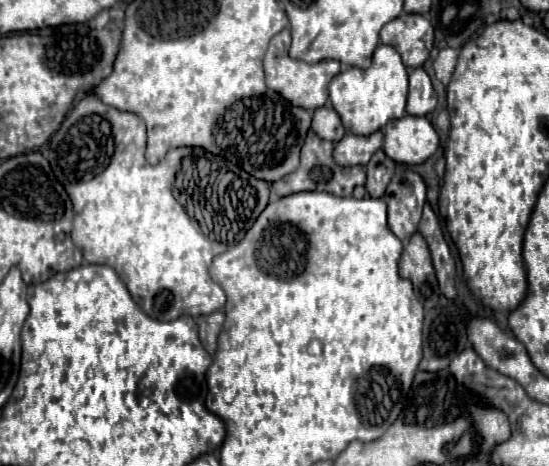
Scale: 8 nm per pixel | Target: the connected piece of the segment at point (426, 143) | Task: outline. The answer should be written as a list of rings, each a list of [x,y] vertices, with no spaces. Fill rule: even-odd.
[[[405,115],[385,127],[383,151],[389,159],[405,165],[425,163],[439,147],[439,137],[425,117]]]

